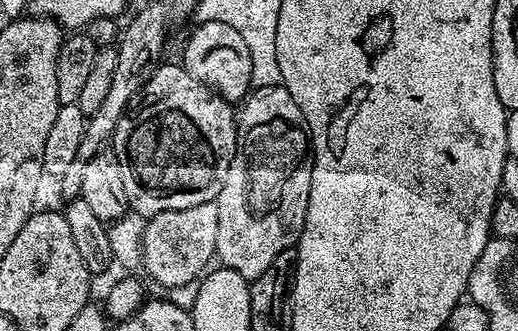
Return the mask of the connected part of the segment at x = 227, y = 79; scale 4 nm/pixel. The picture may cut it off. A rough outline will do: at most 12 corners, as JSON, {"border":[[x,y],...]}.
{"border":[[203,22],[185,71],[226,102],[253,86],[251,52],[231,24]]}

